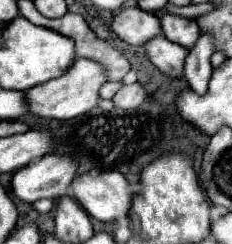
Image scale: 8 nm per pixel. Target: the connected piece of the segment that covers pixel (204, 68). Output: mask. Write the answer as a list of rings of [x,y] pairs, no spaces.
[[[200,35],[198,45],[186,57],[184,77],[190,85],[190,89],[198,95],[204,95],[208,89],[208,81],[212,77],[212,65],[210,65],[212,53],[214,53],[214,49],[210,49],[210,37]]]

